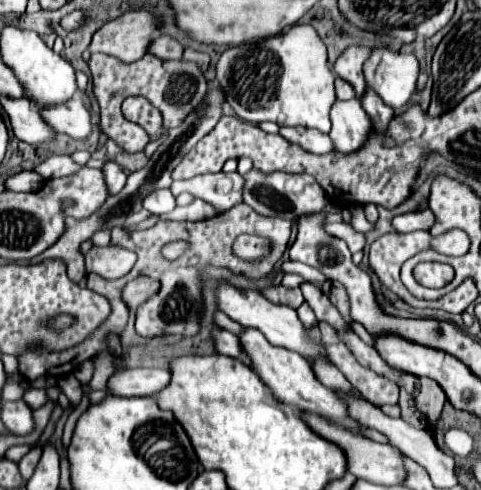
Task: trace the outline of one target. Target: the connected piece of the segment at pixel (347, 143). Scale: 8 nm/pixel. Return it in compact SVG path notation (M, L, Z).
M358 98L352 100L336 100L334 108L330 110L332 130L330 138L334 140L334 146L342 154L354 154L360 148L364 148L366 140L370 138L370 118L364 112Z

